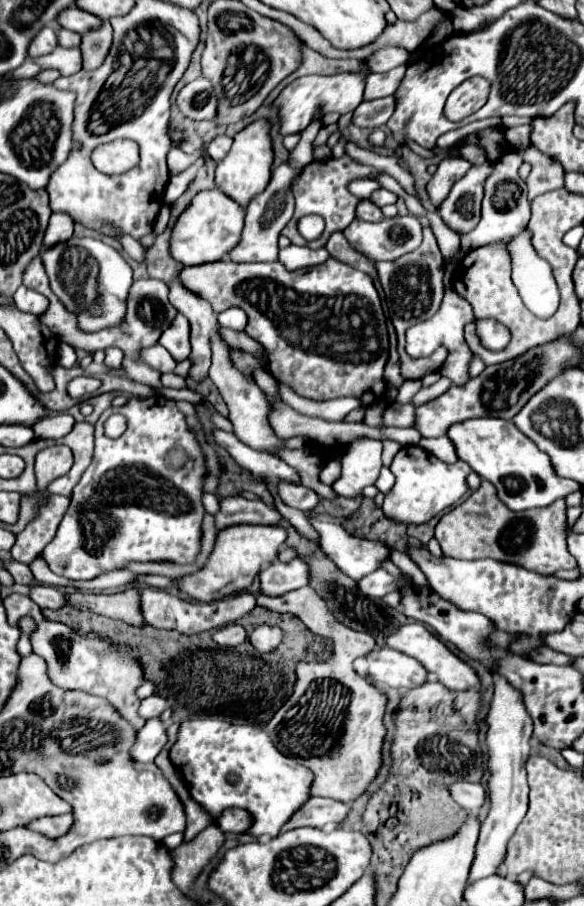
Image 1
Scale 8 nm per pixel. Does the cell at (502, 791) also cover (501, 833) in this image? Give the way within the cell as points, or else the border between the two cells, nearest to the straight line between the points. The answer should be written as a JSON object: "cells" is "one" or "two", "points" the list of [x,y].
{"cells":"one","points":[[502,812]]}

